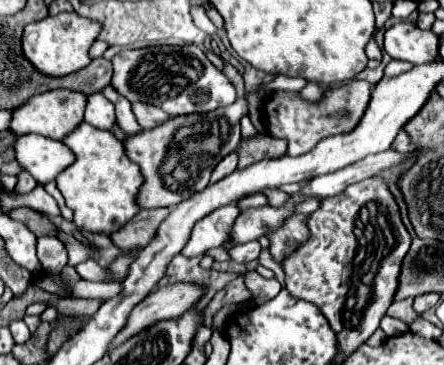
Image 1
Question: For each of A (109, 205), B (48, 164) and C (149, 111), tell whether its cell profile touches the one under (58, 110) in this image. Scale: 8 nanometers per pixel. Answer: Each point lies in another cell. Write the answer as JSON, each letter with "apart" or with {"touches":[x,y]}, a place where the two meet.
{"A":{"touches":[72,131]},"B":{"touches":[41,135]},"C":"apart"}

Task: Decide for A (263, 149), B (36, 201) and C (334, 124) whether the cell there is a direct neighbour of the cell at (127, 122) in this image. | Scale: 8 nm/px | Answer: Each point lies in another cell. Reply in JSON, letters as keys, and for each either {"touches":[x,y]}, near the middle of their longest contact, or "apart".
{"A":"apart","B":"apart","C":"apart"}

